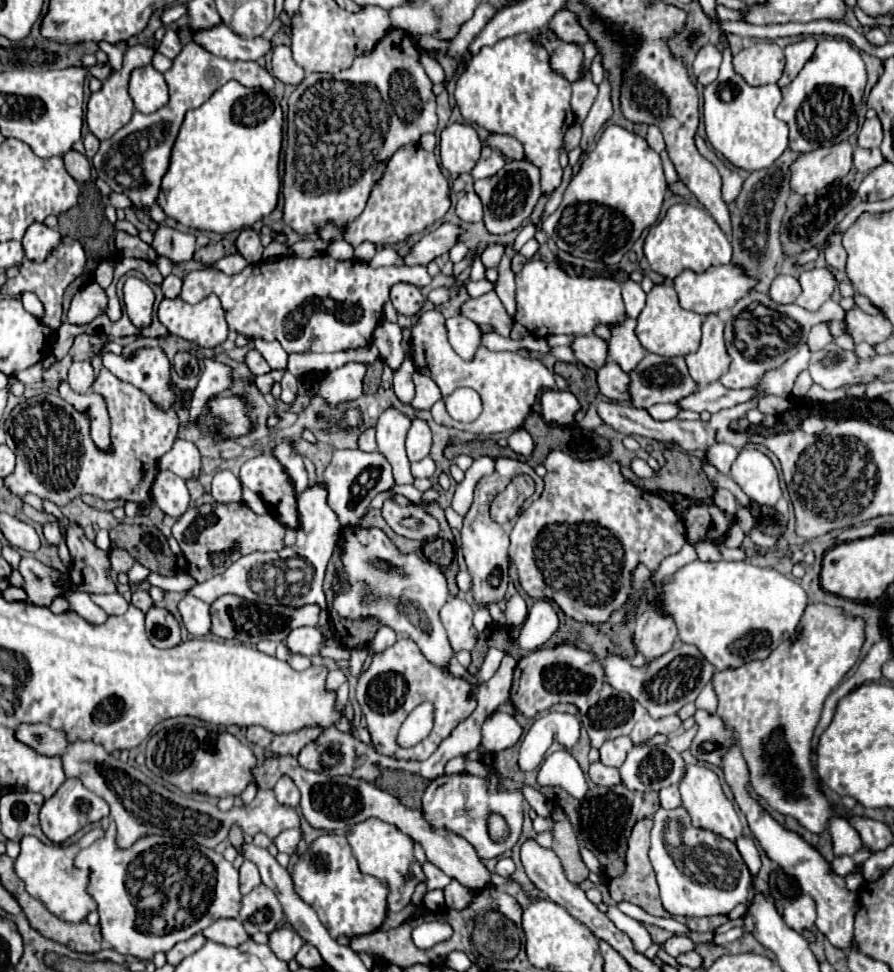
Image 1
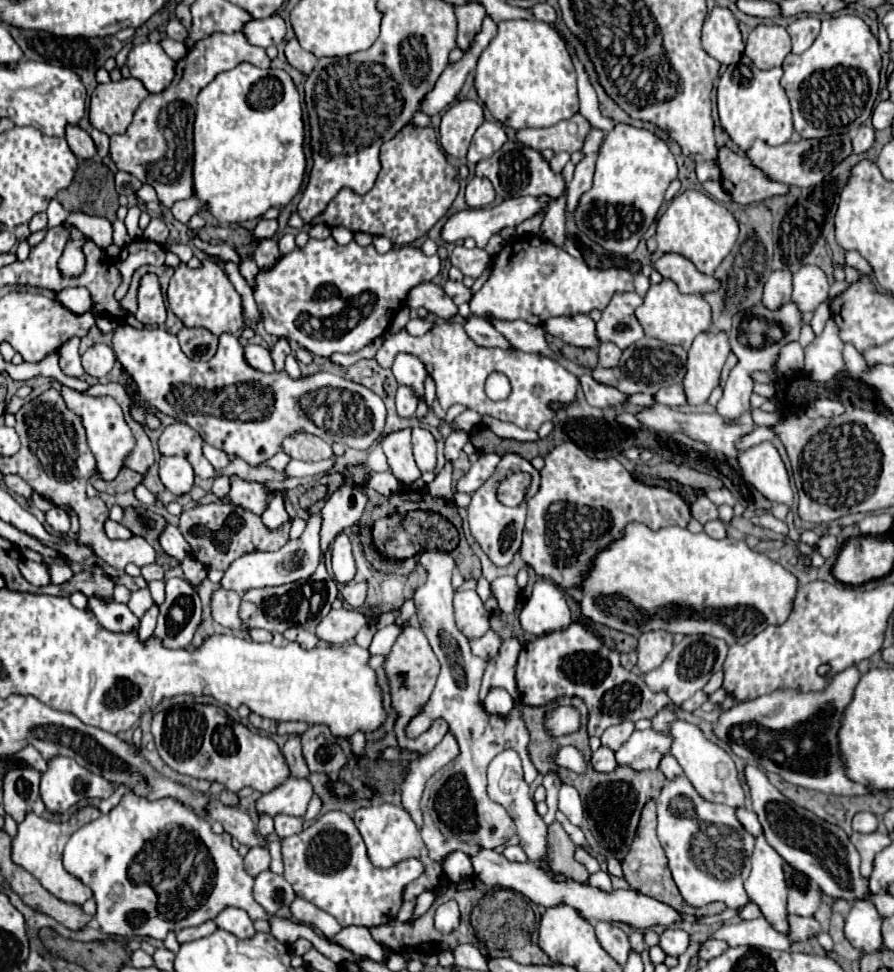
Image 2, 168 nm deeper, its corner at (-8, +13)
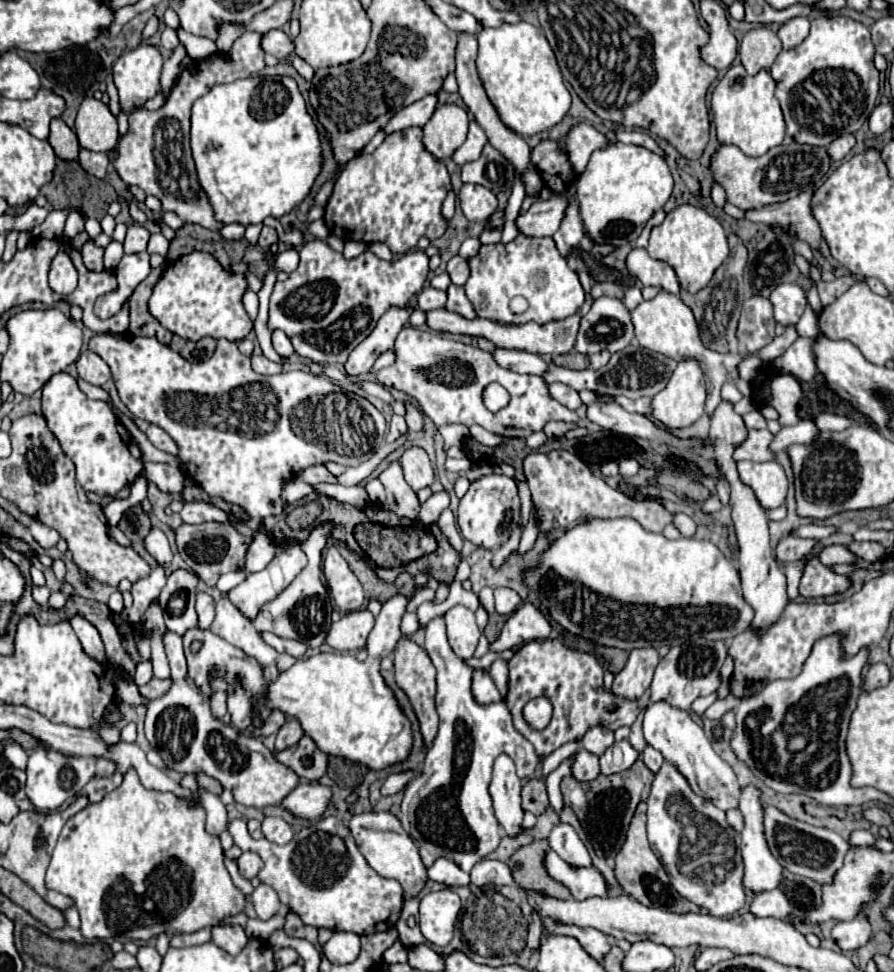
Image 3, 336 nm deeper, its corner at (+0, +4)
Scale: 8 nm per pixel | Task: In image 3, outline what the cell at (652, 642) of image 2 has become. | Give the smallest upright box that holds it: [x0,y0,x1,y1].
[610,648,660,700]

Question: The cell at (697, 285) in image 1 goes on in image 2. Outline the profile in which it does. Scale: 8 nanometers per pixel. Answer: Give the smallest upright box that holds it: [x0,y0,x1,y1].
[656,253,722,295]

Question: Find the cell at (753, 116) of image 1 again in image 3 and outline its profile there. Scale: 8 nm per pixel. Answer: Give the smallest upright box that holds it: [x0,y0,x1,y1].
[712,66,786,156]

